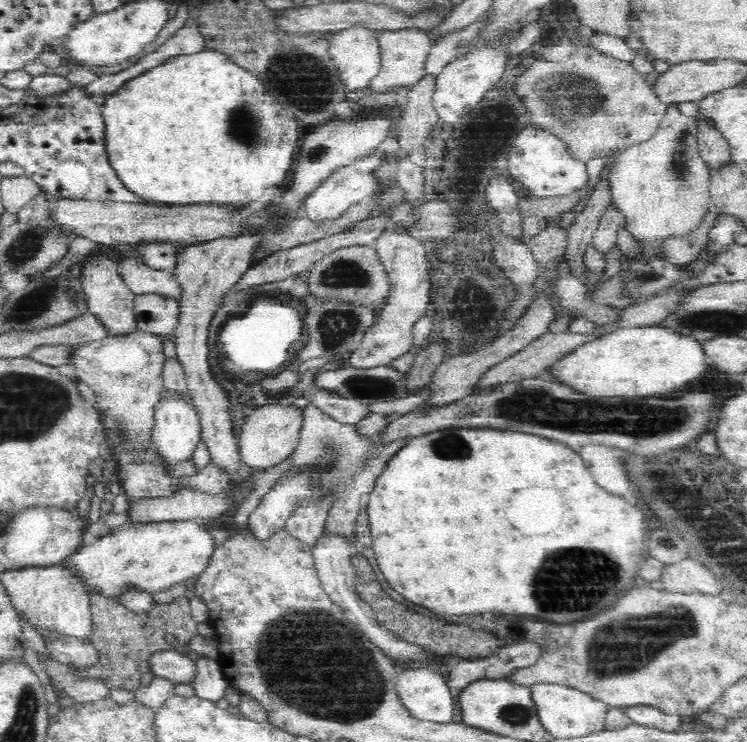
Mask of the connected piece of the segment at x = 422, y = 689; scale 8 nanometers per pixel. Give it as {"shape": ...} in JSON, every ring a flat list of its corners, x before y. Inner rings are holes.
{"shape":[[414,667,400,670,395,689,415,719,436,724,450,722,454,714,453,698,444,673,438,669]]}

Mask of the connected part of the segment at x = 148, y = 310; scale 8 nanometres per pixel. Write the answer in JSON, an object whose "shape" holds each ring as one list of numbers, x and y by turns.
{"shape":[[154,293,135,295,139,331,169,337,178,324,178,298]]}

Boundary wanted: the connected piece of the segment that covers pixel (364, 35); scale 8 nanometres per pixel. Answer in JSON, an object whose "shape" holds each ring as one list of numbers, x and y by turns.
{"shape":[[355,26,346,30,339,30,329,35,330,56,335,61,336,66,340,69,340,79,348,90,367,90,370,81,378,76,381,67,381,52,379,43,379,32]]}

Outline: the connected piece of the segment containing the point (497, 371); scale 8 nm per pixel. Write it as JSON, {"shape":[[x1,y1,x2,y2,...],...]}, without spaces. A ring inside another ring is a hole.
{"shape":[[603,327,603,332,600,335,582,335,577,333,567,334,544,334,541,338,538,338,535,342,526,346,524,350,518,352,514,357,508,358,505,362,498,364,498,367,490,369,484,378,480,380,478,384,478,390,480,388,495,387,504,383,518,382,520,380,528,380,532,378,543,378,545,376,546,366,553,364,554,361,560,360,566,353,572,352,576,345,584,344,585,341,594,340,603,334,614,331,614,327,608,329]]}

